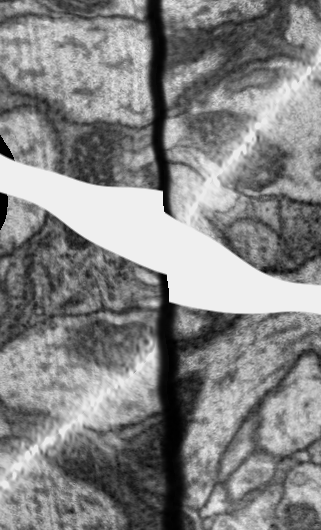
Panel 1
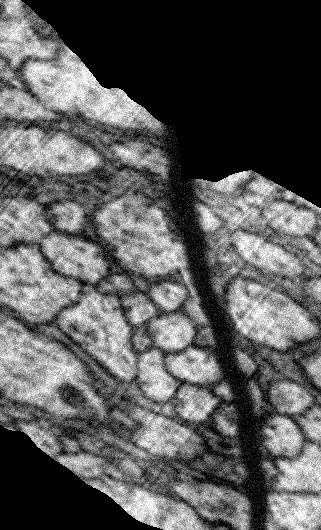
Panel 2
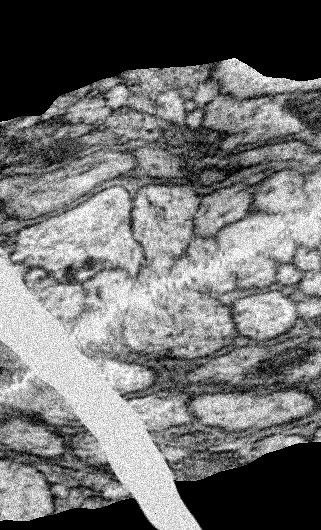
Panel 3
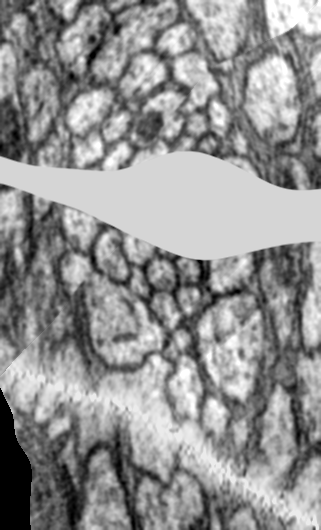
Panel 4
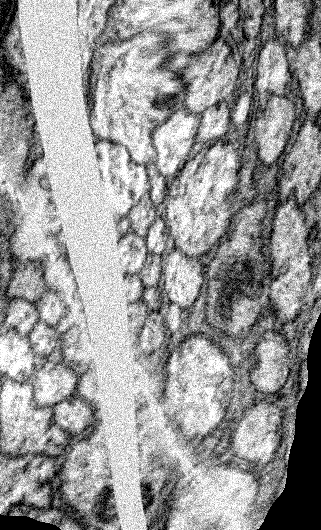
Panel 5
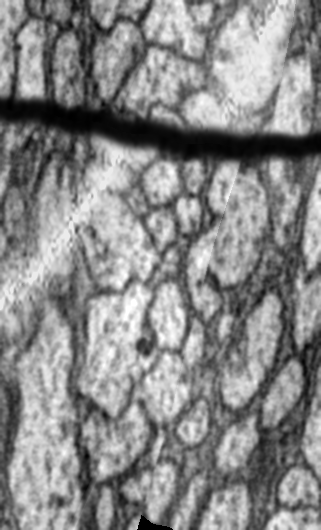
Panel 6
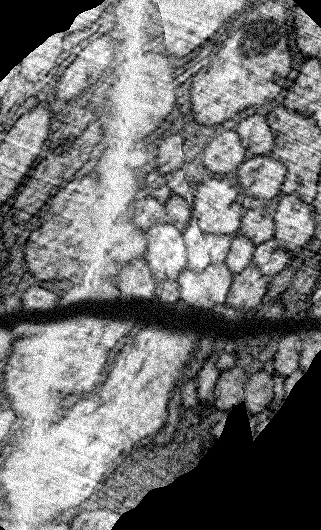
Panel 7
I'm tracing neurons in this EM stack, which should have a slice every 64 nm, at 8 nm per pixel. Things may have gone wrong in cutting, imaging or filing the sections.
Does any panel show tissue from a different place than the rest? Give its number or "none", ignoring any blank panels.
1

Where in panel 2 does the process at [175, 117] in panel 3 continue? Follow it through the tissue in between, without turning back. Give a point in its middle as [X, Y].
[43, 443]

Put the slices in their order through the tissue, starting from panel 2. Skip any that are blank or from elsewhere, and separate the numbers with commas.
2, 7, 6, 5, 4, 3

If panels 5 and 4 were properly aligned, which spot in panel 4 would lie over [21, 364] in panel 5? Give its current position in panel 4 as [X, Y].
[101, 105]

